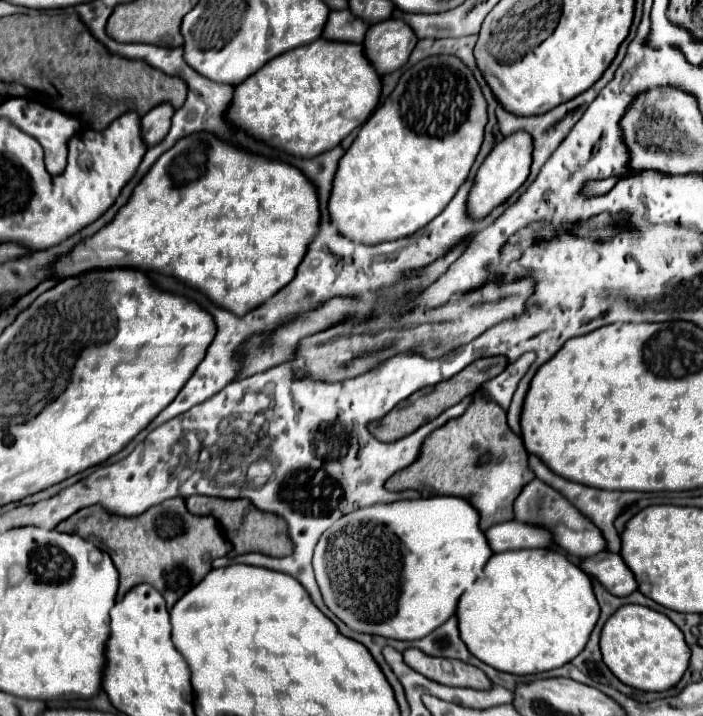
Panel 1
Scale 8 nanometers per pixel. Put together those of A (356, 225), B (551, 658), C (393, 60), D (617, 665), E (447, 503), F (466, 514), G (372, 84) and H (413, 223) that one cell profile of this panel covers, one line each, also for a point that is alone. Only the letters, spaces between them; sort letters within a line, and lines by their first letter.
A H
B
C
D
E F
G

